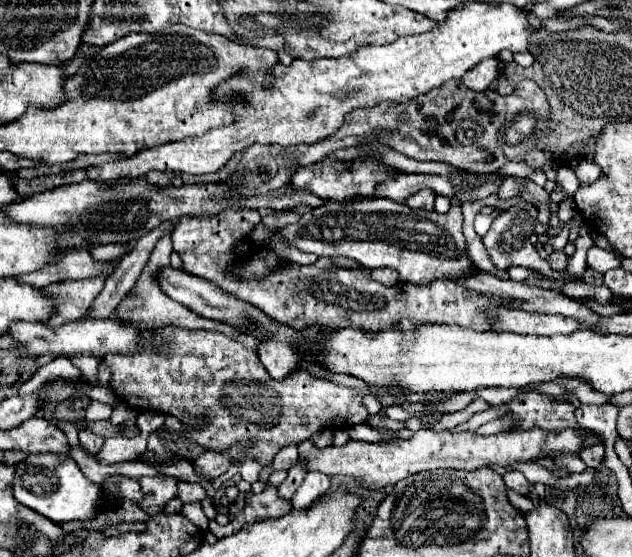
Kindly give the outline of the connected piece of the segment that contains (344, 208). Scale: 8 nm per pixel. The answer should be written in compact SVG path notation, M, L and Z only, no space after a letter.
M457 197L451 199L451 209L445 215L439 215L437 211L409 209L407 205L401 205L389 199L363 199L363 201L351 201L351 203L329 201L327 205L301 215L301 219L295 225L287 225L279 233L291 245L299 247L305 253L315 253L323 257L349 257L369 269L393 267L399 271L403 283L427 285L429 281L435 281L435 279L459 281L463 277L477 273L473 261L467 255L467 245L465 245L465 237L461 231L461 223L463 223L461 201Z

